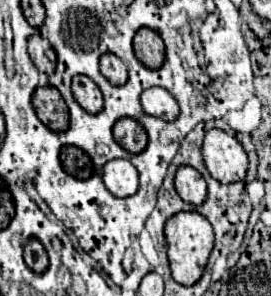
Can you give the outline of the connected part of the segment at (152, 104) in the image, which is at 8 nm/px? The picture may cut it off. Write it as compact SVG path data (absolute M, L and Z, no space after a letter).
M151 87L143 91L141 105L147 115L153 115L165 121L175 121L175 117L179 117L179 103L175 101L175 97L171 97L171 93L167 93L167 89Z

